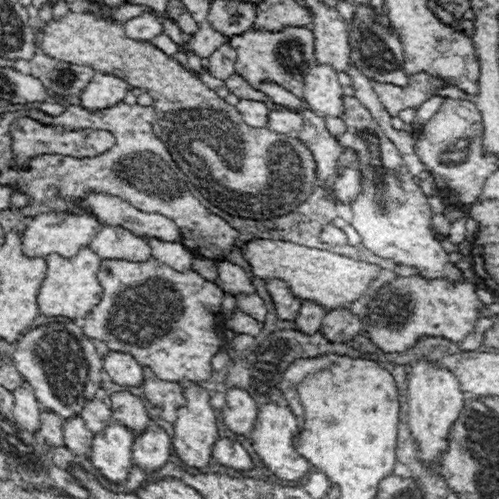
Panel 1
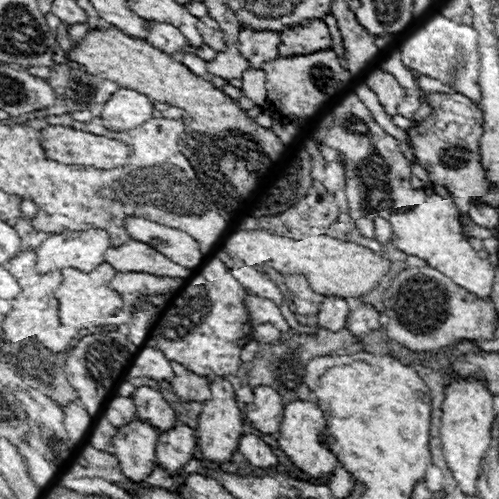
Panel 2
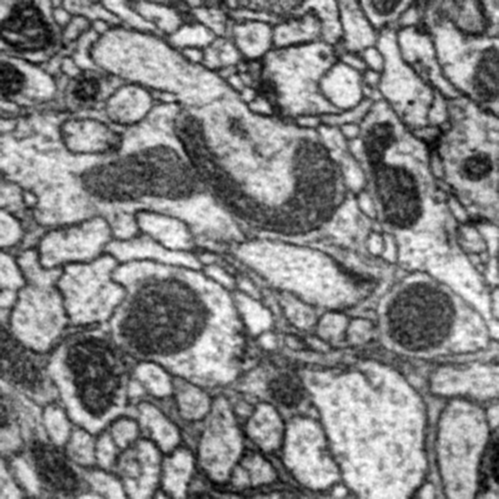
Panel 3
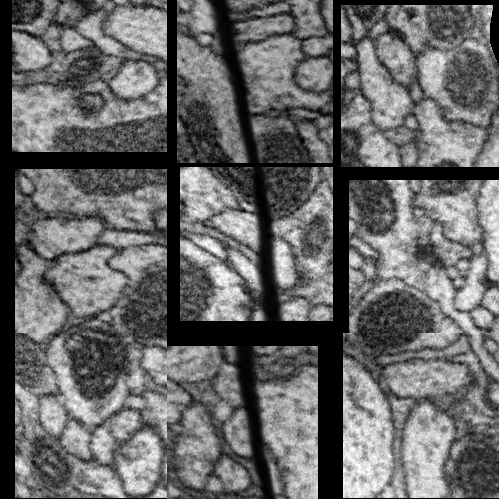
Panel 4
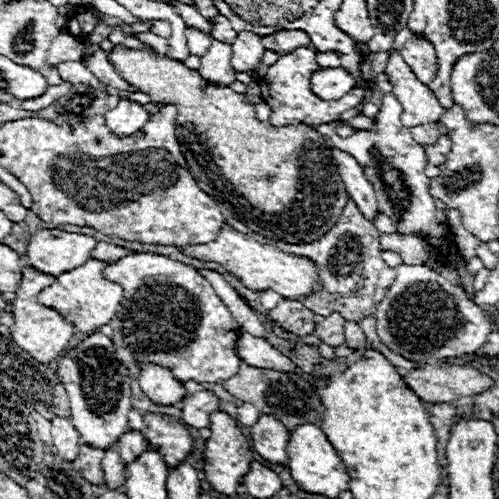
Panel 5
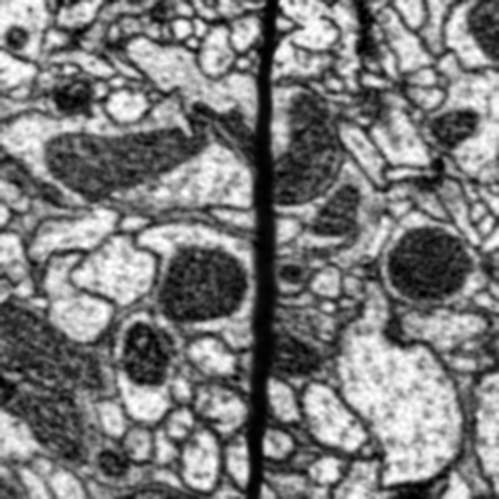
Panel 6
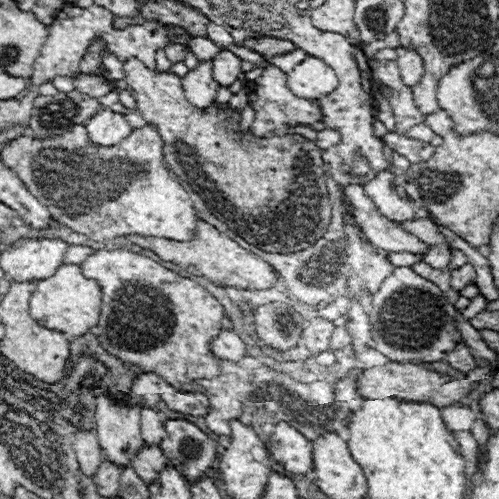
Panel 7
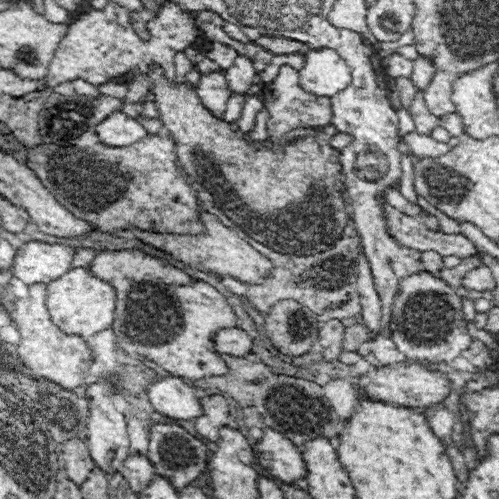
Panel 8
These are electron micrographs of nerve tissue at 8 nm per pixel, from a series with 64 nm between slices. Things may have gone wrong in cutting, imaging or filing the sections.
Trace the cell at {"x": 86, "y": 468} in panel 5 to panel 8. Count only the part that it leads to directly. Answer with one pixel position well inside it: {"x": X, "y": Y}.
{"x": 95, "y": 490}

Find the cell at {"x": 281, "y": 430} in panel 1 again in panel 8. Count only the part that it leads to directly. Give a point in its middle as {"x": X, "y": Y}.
{"x": 328, "y": 483}

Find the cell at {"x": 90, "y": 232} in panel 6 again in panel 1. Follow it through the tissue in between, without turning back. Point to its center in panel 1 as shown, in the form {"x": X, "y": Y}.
{"x": 64, "y": 234}

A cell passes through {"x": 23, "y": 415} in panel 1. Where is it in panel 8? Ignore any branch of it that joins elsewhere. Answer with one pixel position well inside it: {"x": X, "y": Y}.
{"x": 78, "y": 463}

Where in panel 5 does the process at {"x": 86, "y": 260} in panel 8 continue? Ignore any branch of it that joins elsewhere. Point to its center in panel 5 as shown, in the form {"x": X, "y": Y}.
{"x": 104, "y": 252}

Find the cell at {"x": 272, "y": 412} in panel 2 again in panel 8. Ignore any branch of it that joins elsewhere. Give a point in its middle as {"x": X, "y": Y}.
{"x": 275, "y": 452}

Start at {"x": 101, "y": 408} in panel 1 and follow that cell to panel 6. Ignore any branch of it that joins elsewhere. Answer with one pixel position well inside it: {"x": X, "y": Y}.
{"x": 182, "y": 419}

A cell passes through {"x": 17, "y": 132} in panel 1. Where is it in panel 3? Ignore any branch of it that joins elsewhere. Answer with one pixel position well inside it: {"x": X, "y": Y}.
{"x": 81, "y": 136}

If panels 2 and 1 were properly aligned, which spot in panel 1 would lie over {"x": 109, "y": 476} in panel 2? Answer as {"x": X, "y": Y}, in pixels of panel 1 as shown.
{"x": 90, "y": 490}

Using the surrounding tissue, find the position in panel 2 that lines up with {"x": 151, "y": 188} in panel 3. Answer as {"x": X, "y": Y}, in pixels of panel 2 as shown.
{"x": 151, "y": 201}

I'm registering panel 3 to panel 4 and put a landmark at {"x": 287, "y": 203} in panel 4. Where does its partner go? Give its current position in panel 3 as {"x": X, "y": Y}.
{"x": 318, "y": 219}

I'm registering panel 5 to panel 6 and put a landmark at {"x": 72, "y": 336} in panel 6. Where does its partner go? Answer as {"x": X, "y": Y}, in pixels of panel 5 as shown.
{"x": 35, "y": 361}

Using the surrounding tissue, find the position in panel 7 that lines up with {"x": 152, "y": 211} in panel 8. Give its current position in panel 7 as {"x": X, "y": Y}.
{"x": 138, "y": 212}

